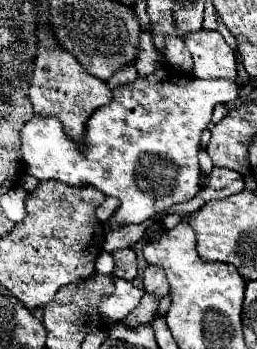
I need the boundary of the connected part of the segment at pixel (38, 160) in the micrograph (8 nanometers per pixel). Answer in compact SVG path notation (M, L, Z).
M162 66L150 76L138 76L134 84L116 88L112 102L90 116L82 148L62 132L58 118L34 116L22 130L22 156L26 172L38 180L60 180L78 186L90 184L122 202L112 220L120 224L142 224L172 204L192 200L200 192L200 136L212 120L214 106L232 102L232 96L238 96L238 86L232 80L204 80L184 74L172 66Z

